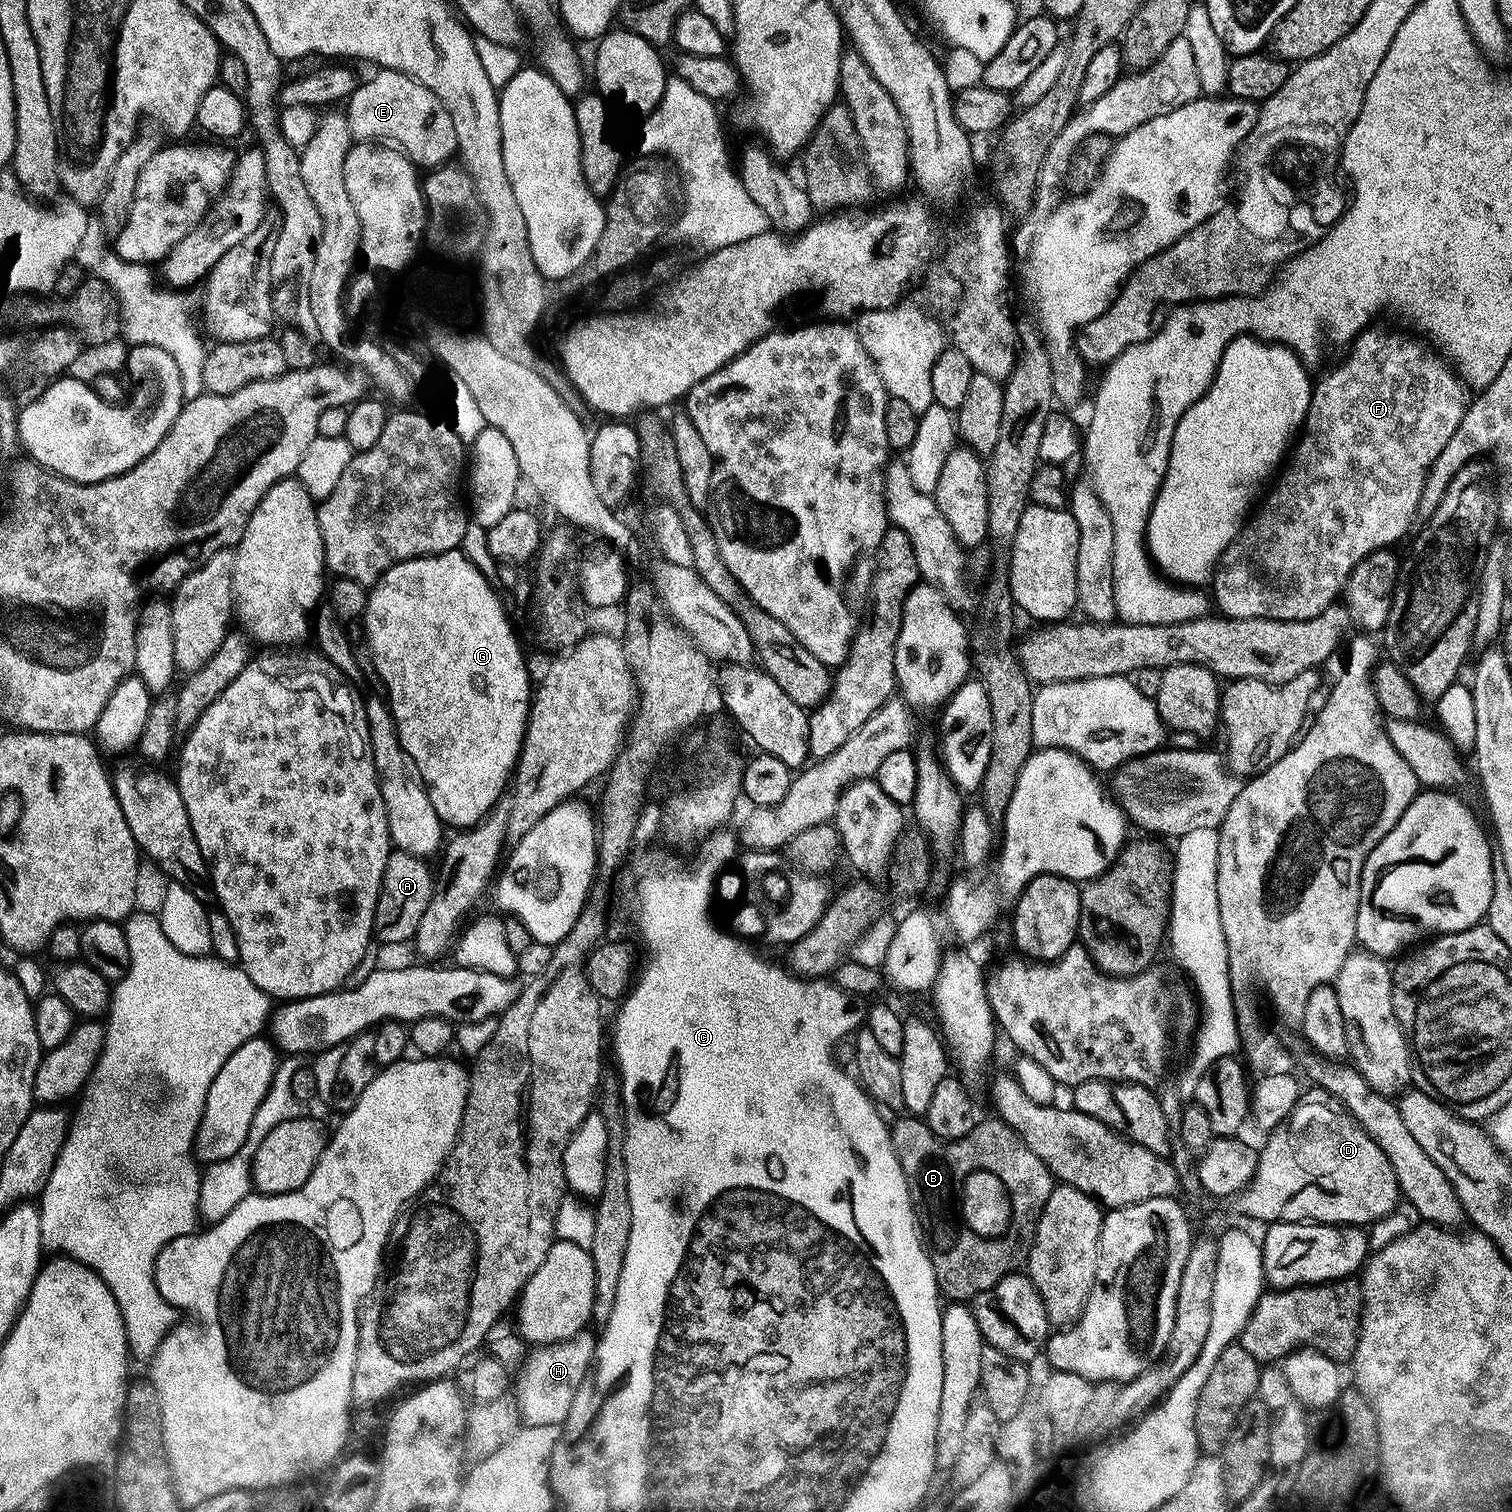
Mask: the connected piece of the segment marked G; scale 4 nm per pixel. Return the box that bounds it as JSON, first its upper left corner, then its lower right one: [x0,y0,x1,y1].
[362,551,530,829]

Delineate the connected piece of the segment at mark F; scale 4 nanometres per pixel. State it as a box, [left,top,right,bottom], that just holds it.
[1210,326,1466,620]

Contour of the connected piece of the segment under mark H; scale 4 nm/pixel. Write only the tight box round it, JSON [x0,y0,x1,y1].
[518,1330,597,1427]

